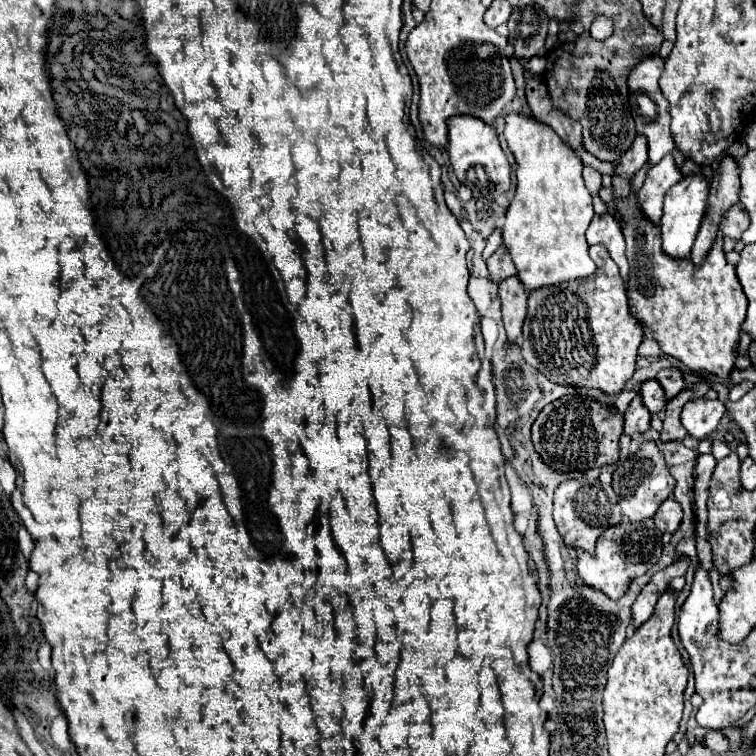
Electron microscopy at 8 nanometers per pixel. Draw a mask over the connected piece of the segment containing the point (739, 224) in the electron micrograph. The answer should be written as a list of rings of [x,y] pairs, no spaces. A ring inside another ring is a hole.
[[[742,203],[734,205],[730,211],[728,211],[728,217],[724,217],[722,221],[722,235],[724,237],[730,237],[734,241],[740,241],[742,239],[742,233],[748,229],[750,225],[750,215],[748,211],[744,209]]]

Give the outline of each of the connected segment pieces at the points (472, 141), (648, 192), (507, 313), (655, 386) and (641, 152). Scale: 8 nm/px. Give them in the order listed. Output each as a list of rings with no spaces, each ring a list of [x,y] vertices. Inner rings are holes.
[[[452,117],[452,121],[448,121],[448,137],[450,141],[446,149],[454,173],[460,183],[464,183],[472,191],[474,199],[492,203],[498,195],[504,195],[510,189],[510,163],[498,143],[494,127],[484,125],[484,121],[476,121],[476,117]]]
[[[668,155],[664,157],[658,165],[650,167],[646,181],[642,185],[642,189],[638,191],[638,207],[642,211],[642,215],[658,225],[660,217],[662,217],[662,201],[664,201],[664,193],[682,179],[680,169],[674,165],[674,157]]]
[[[510,277],[498,285],[502,299],[502,321],[508,335],[508,345],[516,343],[522,333],[522,323],[526,319],[526,299],[528,291],[520,285],[518,277]]]
[[[654,379],[640,385],[640,397],[642,397],[642,401],[644,401],[644,405],[646,405],[646,409],[650,413],[660,413],[664,409],[664,405],[666,405],[664,389]]]
[[[636,137],[636,141],[632,143],[632,147],[628,149],[628,153],[624,153],[624,157],[620,157],[618,165],[616,165],[616,173],[622,179],[632,179],[634,173],[646,163],[648,159],[648,147],[644,137]]]

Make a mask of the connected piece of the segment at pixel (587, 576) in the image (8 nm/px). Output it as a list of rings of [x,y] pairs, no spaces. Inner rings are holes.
[[[652,519],[638,521],[638,523],[622,521],[620,525],[600,535],[594,555],[578,553],[578,575],[588,587],[600,589],[612,601],[618,601],[620,597],[624,597],[634,577],[644,575],[652,565],[658,563],[660,551],[662,551],[660,539],[662,539],[662,533],[656,529]]]

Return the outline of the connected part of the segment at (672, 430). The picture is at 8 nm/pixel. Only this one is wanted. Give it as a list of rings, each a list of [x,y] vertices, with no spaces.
[[[696,383],[692,391],[682,391],[680,395],[676,395],[674,399],[668,401],[668,405],[664,409],[666,417],[662,421],[662,433],[660,433],[660,439],[664,443],[668,443],[668,441],[682,441],[686,437],[686,429],[680,423],[680,411],[682,411],[682,407],[688,401],[696,401],[696,399],[704,397],[708,389],[710,387],[706,383]]]

